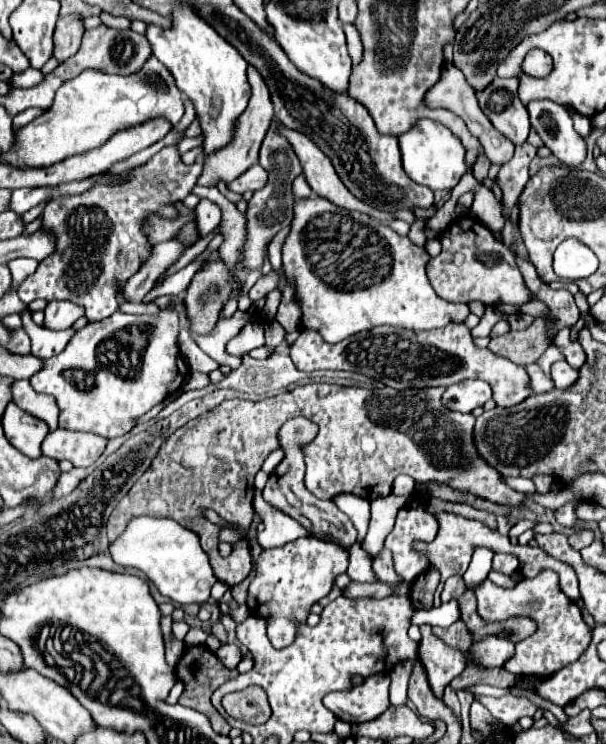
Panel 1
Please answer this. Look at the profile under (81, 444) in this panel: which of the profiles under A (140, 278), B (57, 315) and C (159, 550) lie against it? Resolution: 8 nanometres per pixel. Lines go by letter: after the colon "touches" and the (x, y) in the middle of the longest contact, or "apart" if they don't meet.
A: apart
B: apart
C: apart

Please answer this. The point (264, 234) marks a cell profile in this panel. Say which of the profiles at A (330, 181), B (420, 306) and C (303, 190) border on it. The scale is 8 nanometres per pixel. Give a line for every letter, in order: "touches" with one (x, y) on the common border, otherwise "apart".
A: touches (291, 147)
B: touches (293, 211)
C: touches (292, 186)

